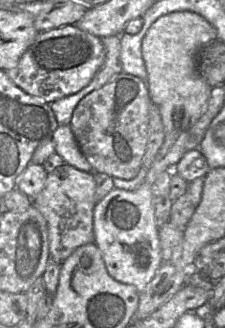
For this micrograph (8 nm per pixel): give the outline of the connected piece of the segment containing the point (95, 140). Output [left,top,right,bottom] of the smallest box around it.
[69,72,150,180]

